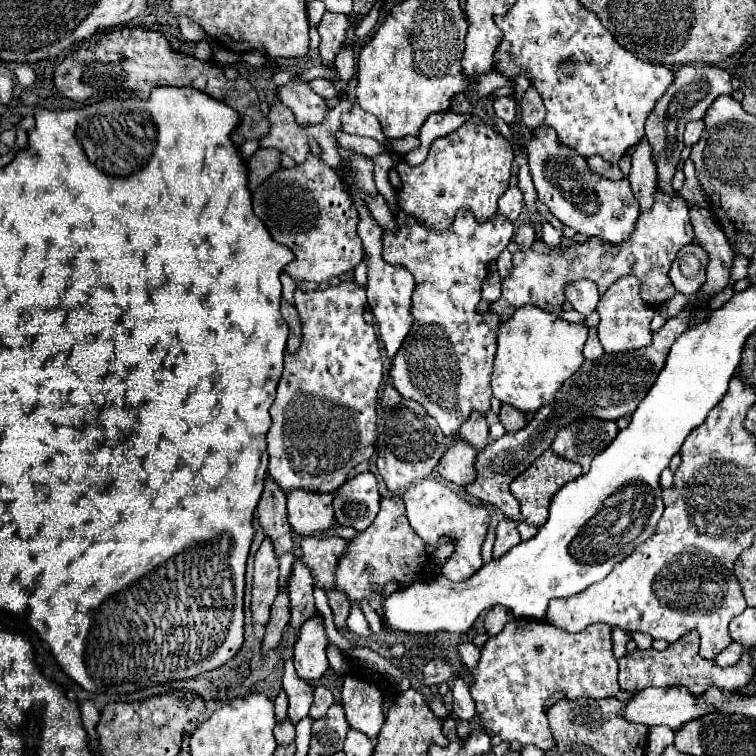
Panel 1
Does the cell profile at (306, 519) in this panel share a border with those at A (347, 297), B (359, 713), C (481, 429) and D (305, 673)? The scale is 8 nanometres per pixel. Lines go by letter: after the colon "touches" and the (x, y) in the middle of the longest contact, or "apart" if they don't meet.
A: touches (310, 490)
B: apart
C: apart
D: apart

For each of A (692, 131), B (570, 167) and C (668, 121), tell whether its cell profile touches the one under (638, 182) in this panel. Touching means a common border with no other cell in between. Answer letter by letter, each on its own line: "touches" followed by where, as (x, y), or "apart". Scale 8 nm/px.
A: apart
B: touches (633, 194)
C: touches (653, 159)

